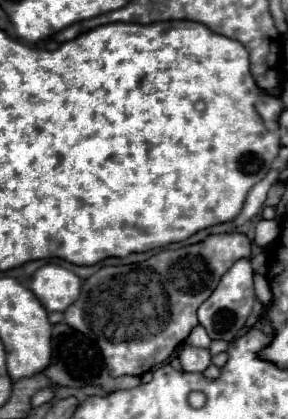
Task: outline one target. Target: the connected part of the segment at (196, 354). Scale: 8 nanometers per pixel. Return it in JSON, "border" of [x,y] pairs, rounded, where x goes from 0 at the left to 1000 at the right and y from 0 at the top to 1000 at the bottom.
{"border":[[[632,828],[618,842],[625,871],[639,885],[701,890],[729,871],[729,838],[722,833],[681,833],[681,828]]]}

